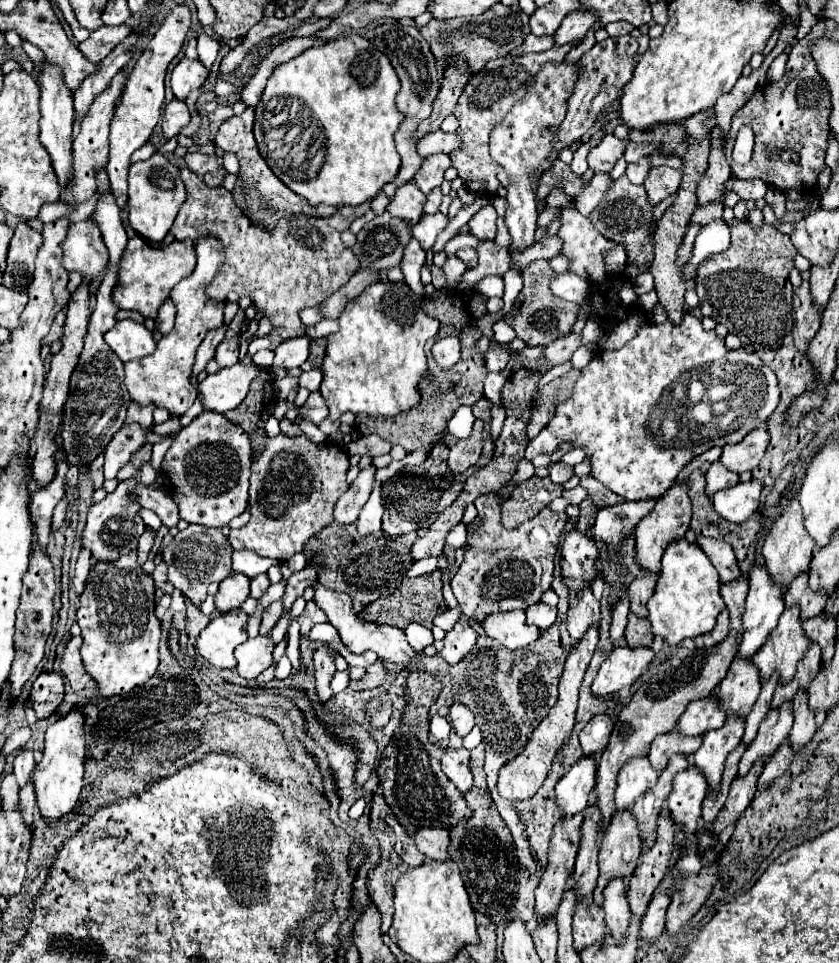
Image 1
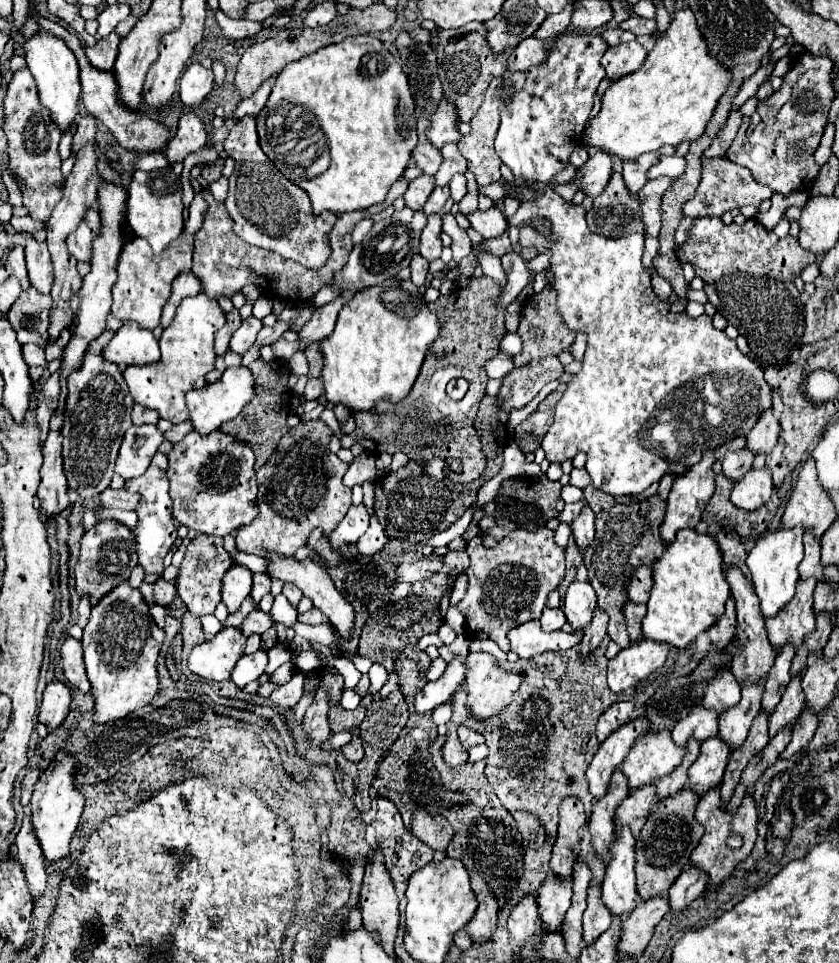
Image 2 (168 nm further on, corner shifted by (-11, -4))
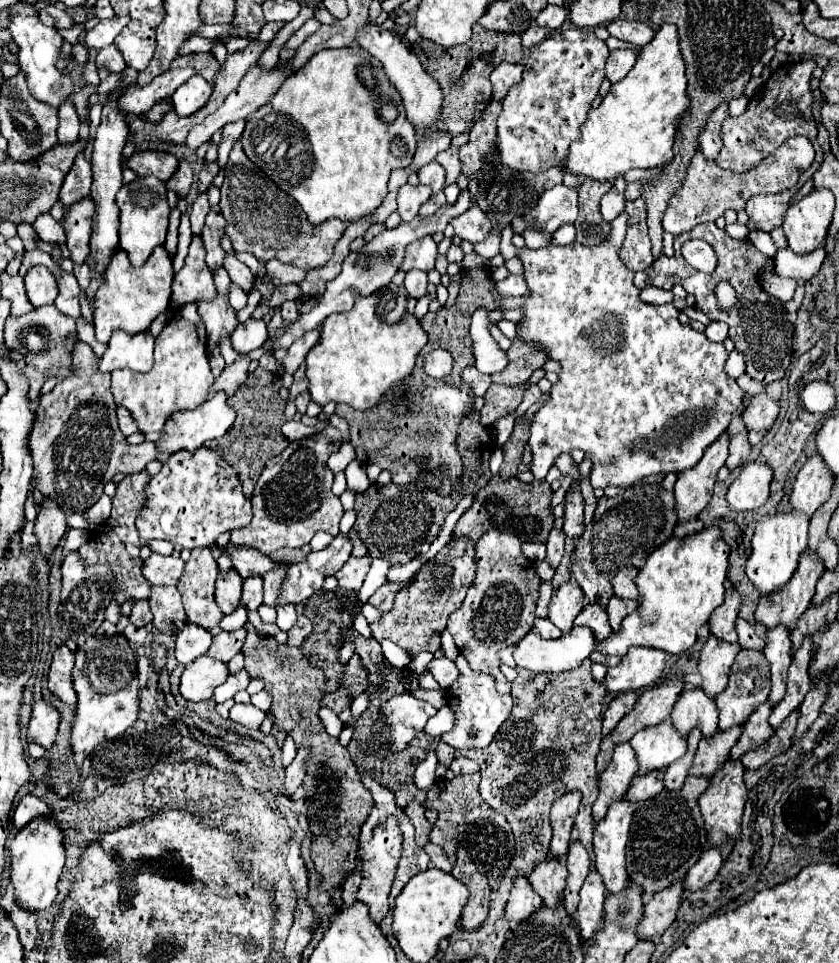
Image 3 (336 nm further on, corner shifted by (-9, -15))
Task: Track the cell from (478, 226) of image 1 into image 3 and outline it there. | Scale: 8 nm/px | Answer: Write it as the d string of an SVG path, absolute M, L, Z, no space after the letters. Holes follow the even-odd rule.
M471 205L463 215L451 219L451 225L455 229L455 235L471 243L483 241L491 231L491 221L477 205Z

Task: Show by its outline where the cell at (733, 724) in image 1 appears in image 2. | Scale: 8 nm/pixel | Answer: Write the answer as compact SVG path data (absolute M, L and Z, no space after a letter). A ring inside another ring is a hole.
M743 684L741 692L743 692L741 702L733 706L729 712L723 712L719 718L719 738L729 746L729 750L737 750L745 742L749 728L761 708L763 684L761 686Z

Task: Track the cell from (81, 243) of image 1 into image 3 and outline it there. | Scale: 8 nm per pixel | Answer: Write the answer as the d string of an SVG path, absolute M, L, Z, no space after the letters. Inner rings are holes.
M83 197L81 201L73 203L63 219L63 229L67 235L67 249L71 253L73 263L83 263L89 251L91 239L91 221L95 215L95 203L91 197Z

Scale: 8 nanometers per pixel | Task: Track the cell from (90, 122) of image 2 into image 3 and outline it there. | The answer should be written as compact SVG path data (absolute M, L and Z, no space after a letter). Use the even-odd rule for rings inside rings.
M81 153L63 181L59 201L63 203L63 207L69 207L83 195L89 195L89 187L91 187L91 163Z

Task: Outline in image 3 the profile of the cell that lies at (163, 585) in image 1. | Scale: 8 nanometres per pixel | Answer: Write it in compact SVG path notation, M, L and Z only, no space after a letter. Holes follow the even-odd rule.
M143 599L143 601L139 601L139 603L133 605L131 615L129 615L129 621L131 621L137 629L139 629L139 627L145 627L147 623L151 623L151 619L153 619L153 615L151 615L151 611L149 611L149 601L147 601L147 599Z

